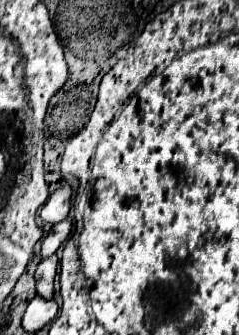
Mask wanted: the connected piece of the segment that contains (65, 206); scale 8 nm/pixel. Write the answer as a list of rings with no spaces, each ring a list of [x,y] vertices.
[[[63,185],[63,187],[59,187],[49,199],[47,199],[47,203],[43,205],[43,209],[41,209],[41,219],[45,221],[45,223],[57,223],[57,221],[61,221],[61,219],[65,219],[67,217],[67,213],[69,213],[69,201],[71,201],[71,187],[69,185]]]

